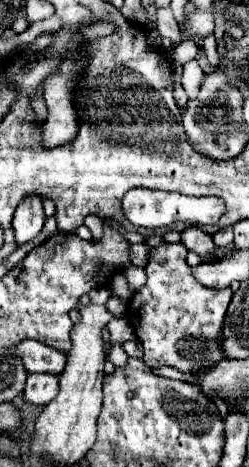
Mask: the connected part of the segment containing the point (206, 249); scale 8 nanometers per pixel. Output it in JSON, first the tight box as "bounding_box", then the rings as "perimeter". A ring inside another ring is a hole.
{"bounding_box":[179,226,217,256],"perimeter":[[[189,226],[185,230],[179,232],[181,234],[181,242],[191,250],[191,252],[197,252],[201,256],[209,256],[217,250],[217,246],[213,244],[213,238],[209,234],[205,234],[203,230],[195,228],[195,226]]]}

